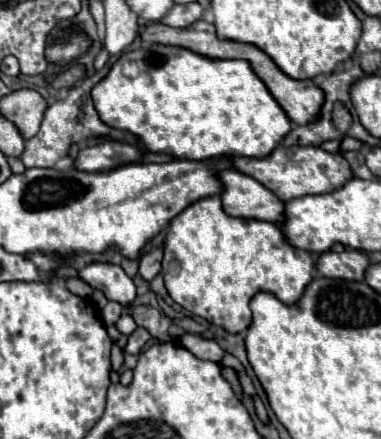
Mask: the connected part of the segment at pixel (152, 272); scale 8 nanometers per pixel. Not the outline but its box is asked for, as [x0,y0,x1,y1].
[138,249,162,281]

